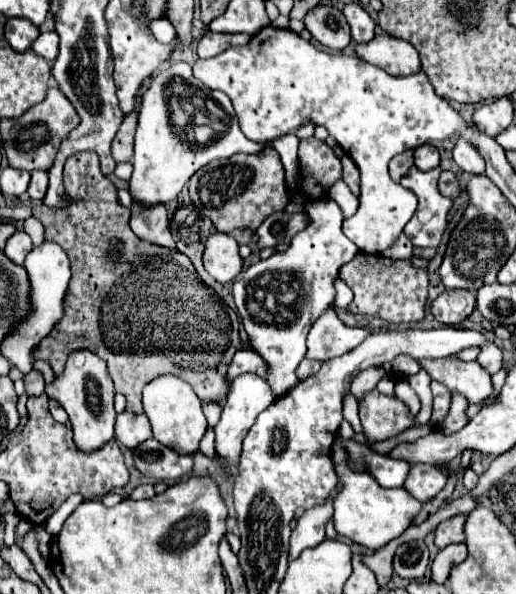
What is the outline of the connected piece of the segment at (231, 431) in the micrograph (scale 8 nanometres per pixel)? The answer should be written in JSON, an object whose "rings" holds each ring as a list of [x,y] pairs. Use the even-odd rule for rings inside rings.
{"rings":[[[245,373],[245,375],[239,375],[237,379],[233,379],[229,395],[227,395],[227,403],[223,405],[221,421],[215,425],[215,451],[225,461],[225,467],[235,467],[239,463],[241,443],[243,443],[247,431],[253,427],[257,415],[273,403],[273,399],[275,397],[273,397],[269,383],[263,381],[259,375]]]}

